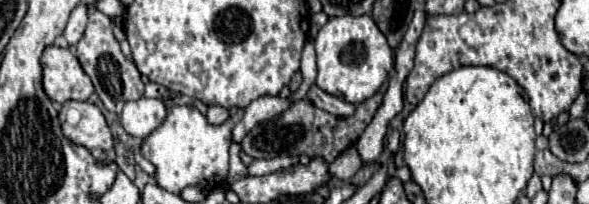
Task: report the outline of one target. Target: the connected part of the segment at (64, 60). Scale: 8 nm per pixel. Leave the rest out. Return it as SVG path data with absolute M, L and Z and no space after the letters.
M49 46L41 58L43 64L43 88L55 104L67 100L87 100L95 88L91 78L81 68L77 56L69 48Z

